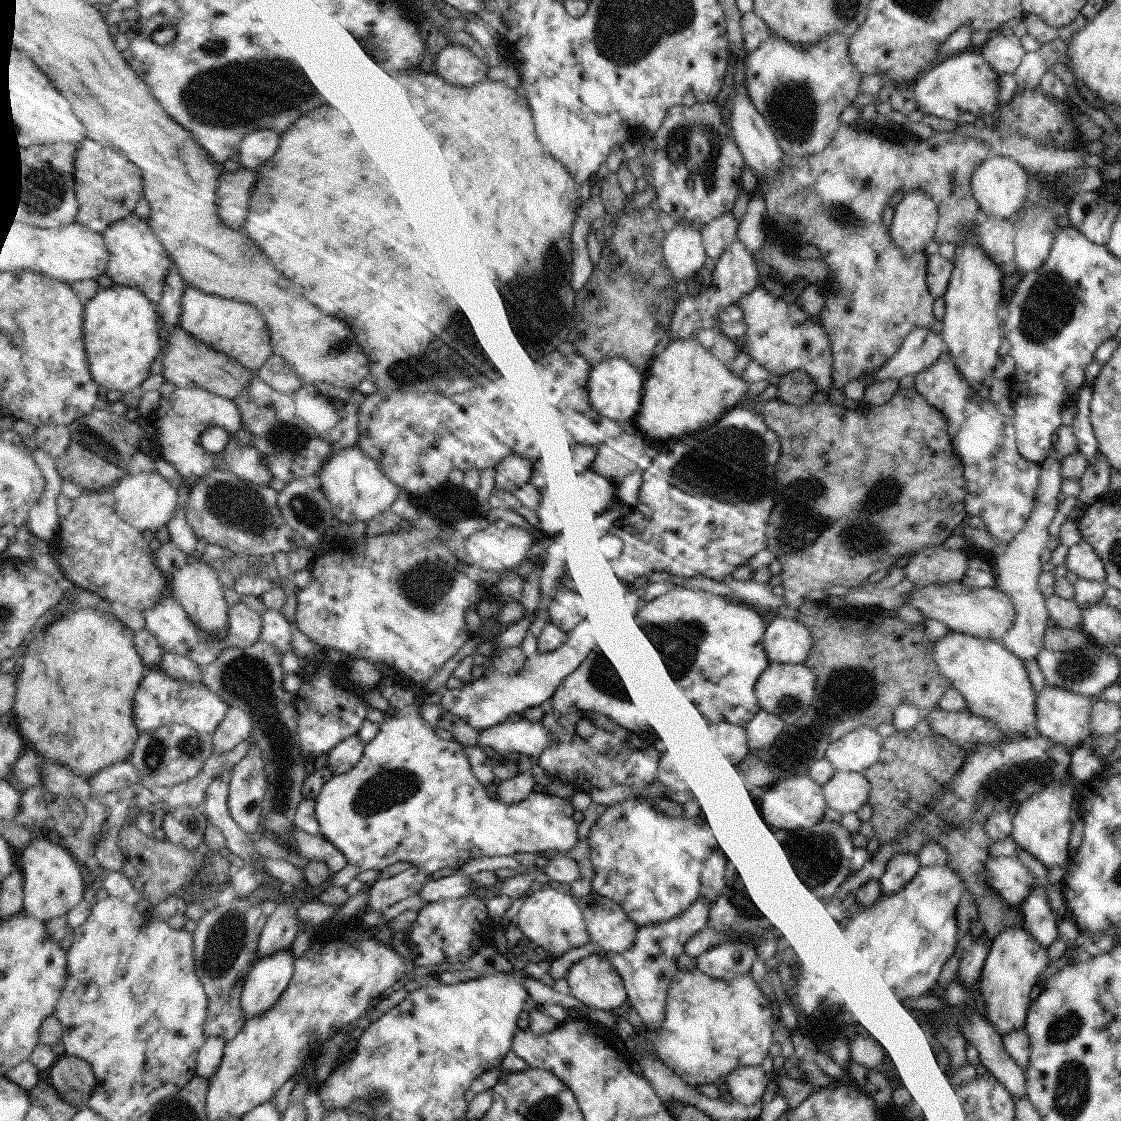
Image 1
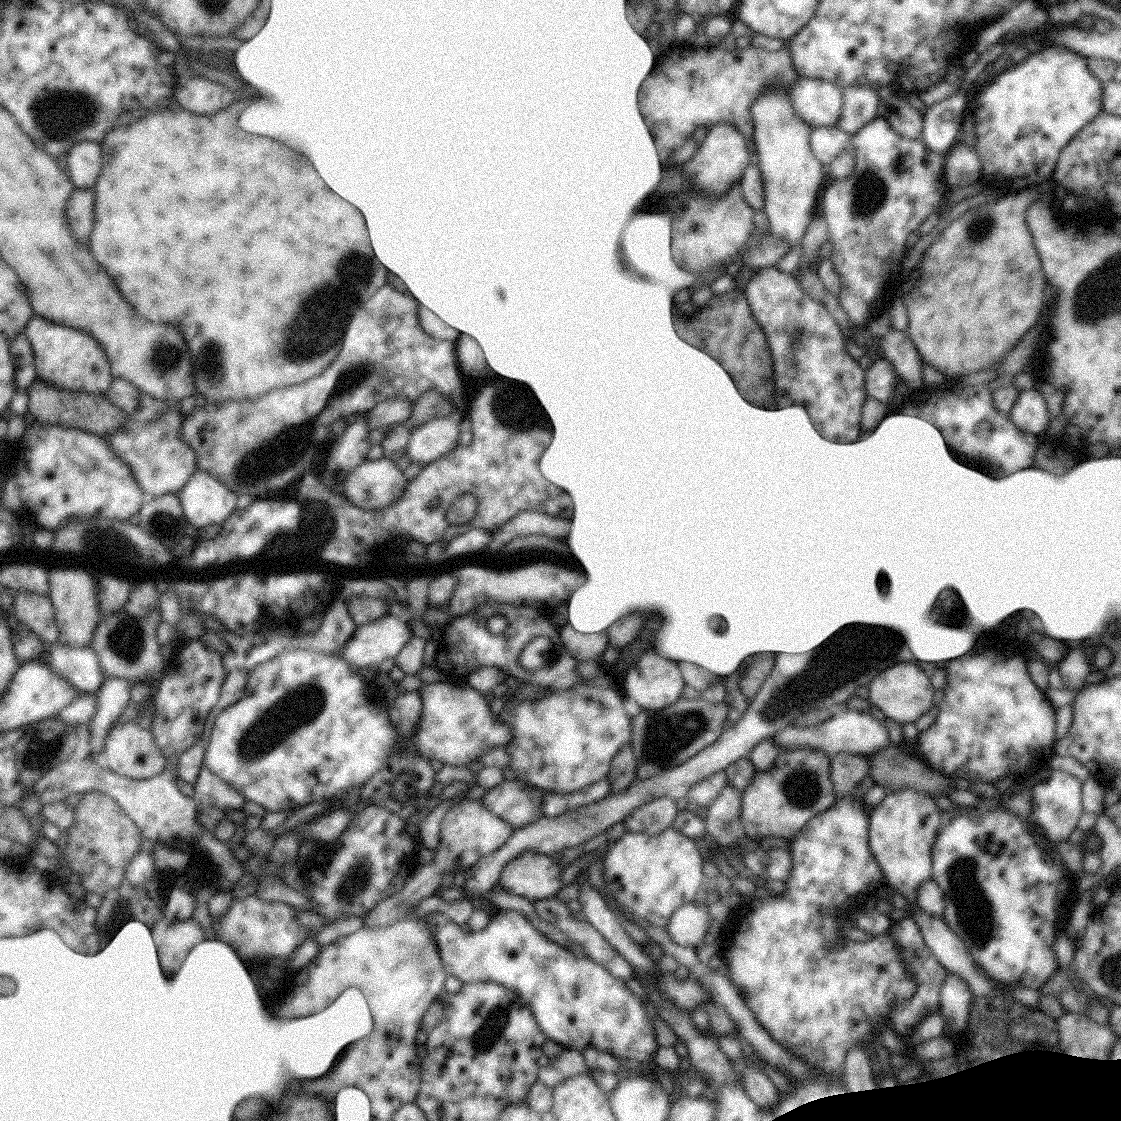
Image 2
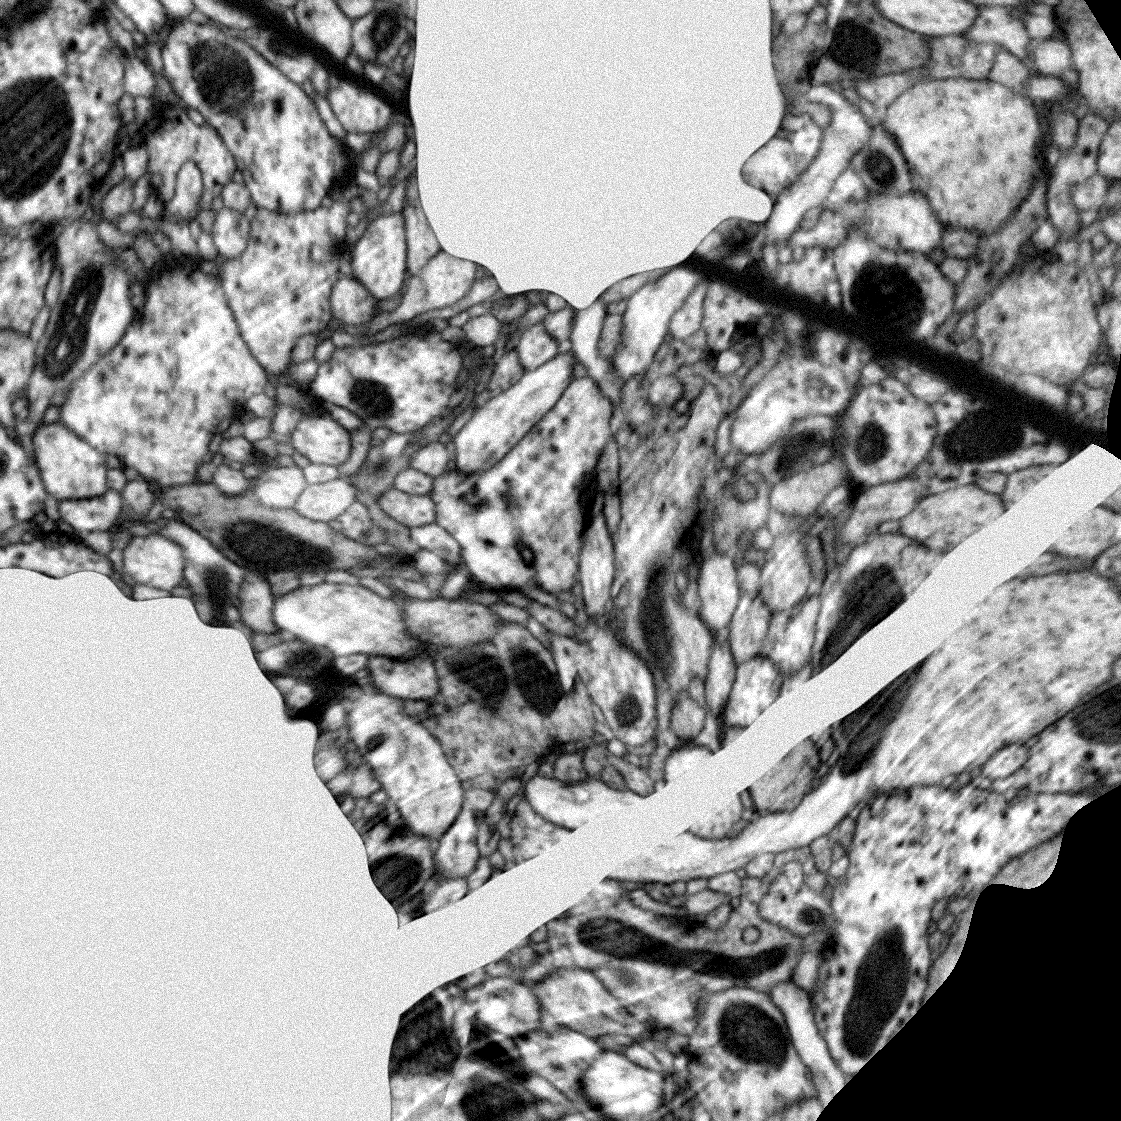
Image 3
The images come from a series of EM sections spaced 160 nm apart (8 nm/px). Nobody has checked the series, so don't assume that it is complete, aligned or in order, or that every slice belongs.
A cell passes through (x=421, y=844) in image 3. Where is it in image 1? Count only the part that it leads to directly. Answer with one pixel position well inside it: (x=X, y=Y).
(x=1053, y=320)

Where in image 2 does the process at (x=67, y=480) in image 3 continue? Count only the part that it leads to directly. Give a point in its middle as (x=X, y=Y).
(x=902, y=829)

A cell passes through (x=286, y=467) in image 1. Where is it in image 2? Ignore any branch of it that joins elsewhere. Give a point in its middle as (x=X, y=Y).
(x=161, y=460)

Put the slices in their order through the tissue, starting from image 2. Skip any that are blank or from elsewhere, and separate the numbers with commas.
2, 1, 3

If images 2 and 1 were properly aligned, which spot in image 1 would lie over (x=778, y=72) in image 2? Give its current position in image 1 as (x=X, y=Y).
(x=973, y=159)

